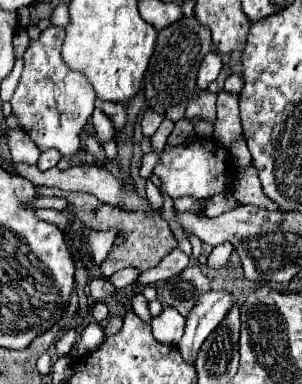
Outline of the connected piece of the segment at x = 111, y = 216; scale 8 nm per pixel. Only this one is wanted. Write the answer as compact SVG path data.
M41 187L41 195L55 195L55 197L63 197L69 201L69 209L73 211L73 215L87 227L93 231L109 231L115 229L117 235L123 235L121 245L113 245L107 259L101 263L101 273L103 277L111 277L113 273L125 269L125 267L133 267L143 271L149 271L153 267L157 267L157 263L173 249L177 247L177 241L169 229L169 225L161 219L161 217L147 217L143 213L129 213L123 211L119 207L113 205L105 205L101 203L95 195L89 193L69 193L69 191L61 191L57 187Z

